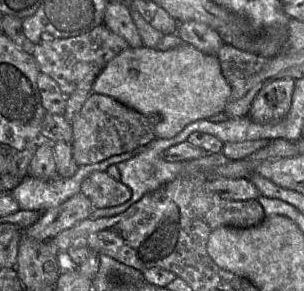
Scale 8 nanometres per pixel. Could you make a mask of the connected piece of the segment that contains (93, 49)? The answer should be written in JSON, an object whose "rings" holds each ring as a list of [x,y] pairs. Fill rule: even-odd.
{"rings":[[[100,25],[79,36],[55,38],[35,44],[32,56],[40,72],[55,80],[62,93],[68,96],[88,74],[96,78],[110,60],[128,48],[130,45],[124,38]]]}

